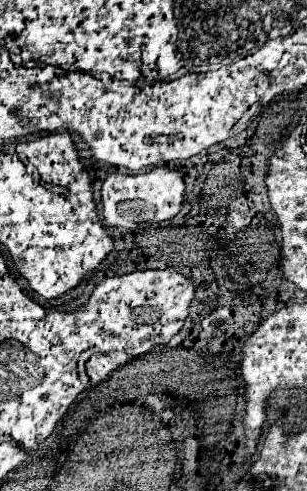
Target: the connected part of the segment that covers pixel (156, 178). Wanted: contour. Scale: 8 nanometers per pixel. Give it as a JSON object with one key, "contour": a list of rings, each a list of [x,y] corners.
{"contour":[[[159,166],[149,172],[141,172],[137,176],[113,172],[103,182],[101,202],[103,202],[103,218],[107,226],[135,230],[139,226],[163,222],[177,216],[185,202],[185,182],[177,170],[167,166]]]}

